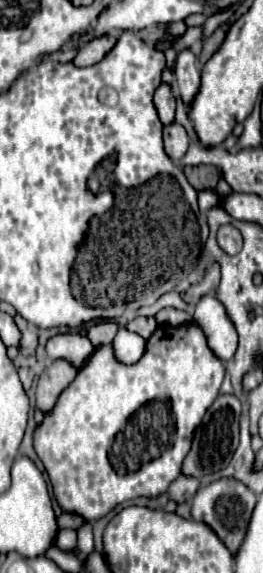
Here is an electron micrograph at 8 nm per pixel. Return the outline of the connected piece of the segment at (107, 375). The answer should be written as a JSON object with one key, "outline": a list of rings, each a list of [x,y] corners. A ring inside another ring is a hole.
{"outline":[[[196,323],[180,327],[160,325],[148,339],[146,351],[136,365],[118,363],[112,345],[98,347],[78,371],[76,379],[58,397],[56,407],[44,417],[34,435],[34,449],[50,475],[52,493],[60,509],[92,523],[124,501],[166,493],[168,485],[180,475],[182,461],[192,445],[194,429],[218,397],[222,379],[224,365],[208,349],[206,337]]]}

